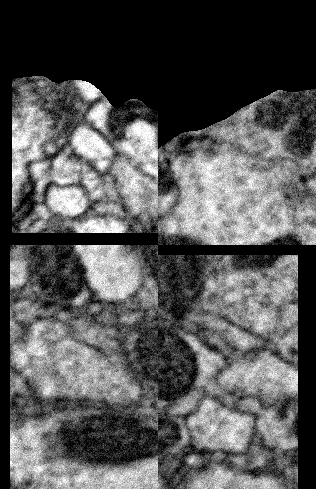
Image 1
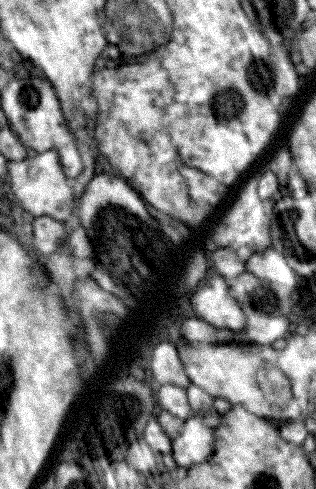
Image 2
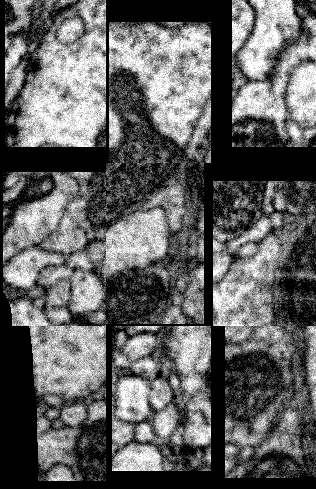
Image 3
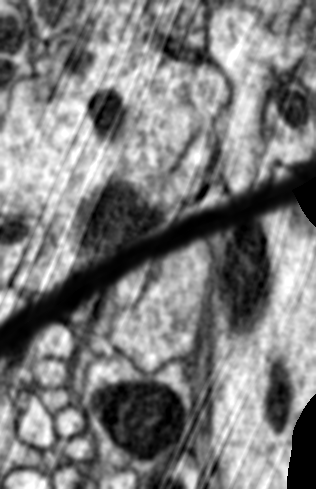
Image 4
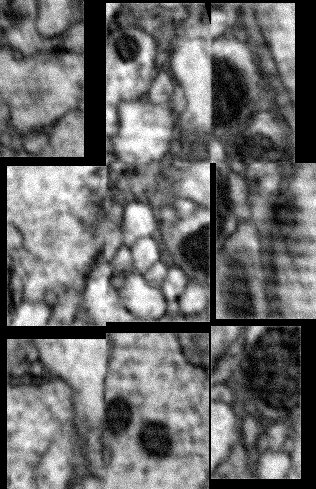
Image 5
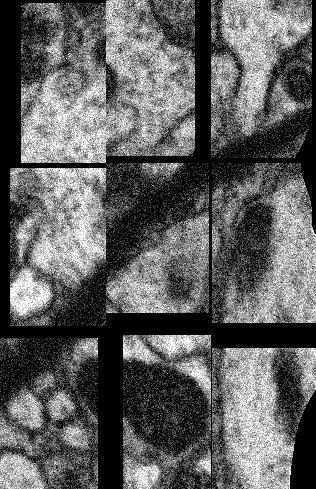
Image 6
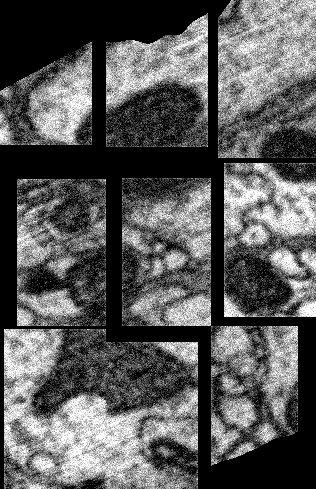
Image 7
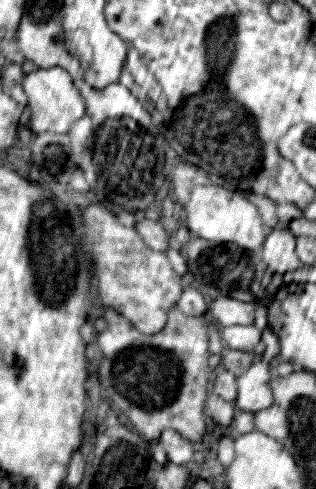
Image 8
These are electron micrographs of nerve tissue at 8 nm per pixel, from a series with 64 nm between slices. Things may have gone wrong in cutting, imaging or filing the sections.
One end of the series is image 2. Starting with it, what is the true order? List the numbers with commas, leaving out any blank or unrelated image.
2, 5, 6, 4, 1, 8, 3, 7

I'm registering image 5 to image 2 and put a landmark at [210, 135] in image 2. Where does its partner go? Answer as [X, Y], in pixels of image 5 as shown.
[177, 466]

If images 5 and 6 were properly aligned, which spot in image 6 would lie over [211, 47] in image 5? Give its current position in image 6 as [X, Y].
[179, 361]

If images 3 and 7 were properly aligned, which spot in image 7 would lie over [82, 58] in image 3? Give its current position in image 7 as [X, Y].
[64, 446]

